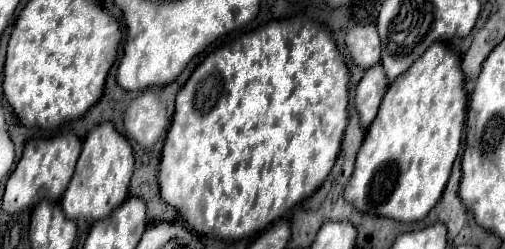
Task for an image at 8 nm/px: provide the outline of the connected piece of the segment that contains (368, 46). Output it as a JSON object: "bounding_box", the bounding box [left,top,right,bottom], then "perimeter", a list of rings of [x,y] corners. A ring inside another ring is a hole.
{"bounding_box":[346,25,380,69],"perimeter":[[[356,25],[346,35],[346,49],[360,69],[380,63],[380,37],[374,25]]]}

